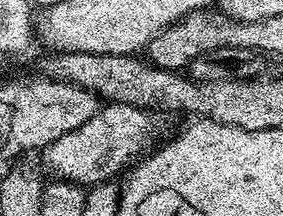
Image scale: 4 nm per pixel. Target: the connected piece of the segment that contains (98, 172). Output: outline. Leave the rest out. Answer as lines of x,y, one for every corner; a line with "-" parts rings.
109,102
105,104
92,119
77,128
56,139
52,144
47,145
44,150
46,165
54,172
53,176
63,181
70,181
83,187
93,187
97,184
105,184
114,179
130,161
135,162
136,158
154,137
153,117
147,110
142,110
130,104
116,104

